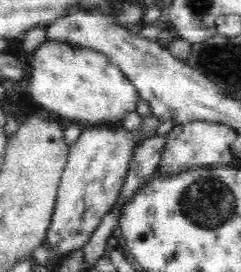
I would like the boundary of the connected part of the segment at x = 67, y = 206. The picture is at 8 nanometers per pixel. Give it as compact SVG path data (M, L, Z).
M92 127L84 129L76 142L69 147L69 156L66 167L61 175L61 181L58 187L58 194L53 208L52 224L48 228L48 242L56 248L56 252L60 254L70 254L76 248L83 248L89 242L90 236L96 230L102 219L112 210L112 207L120 194L122 194L122 186L124 180L128 176L130 162L132 161L134 152L138 147L136 145L136 136L139 130L126 130L121 127Z

